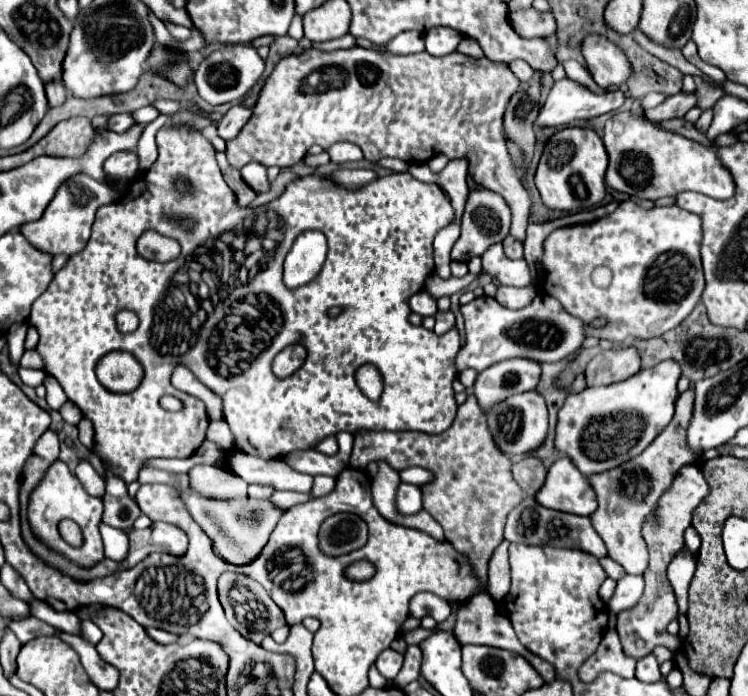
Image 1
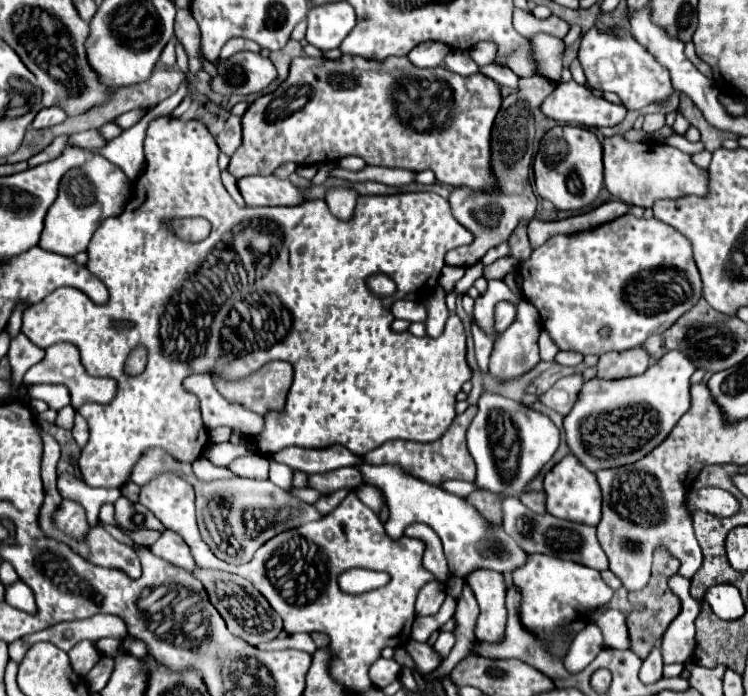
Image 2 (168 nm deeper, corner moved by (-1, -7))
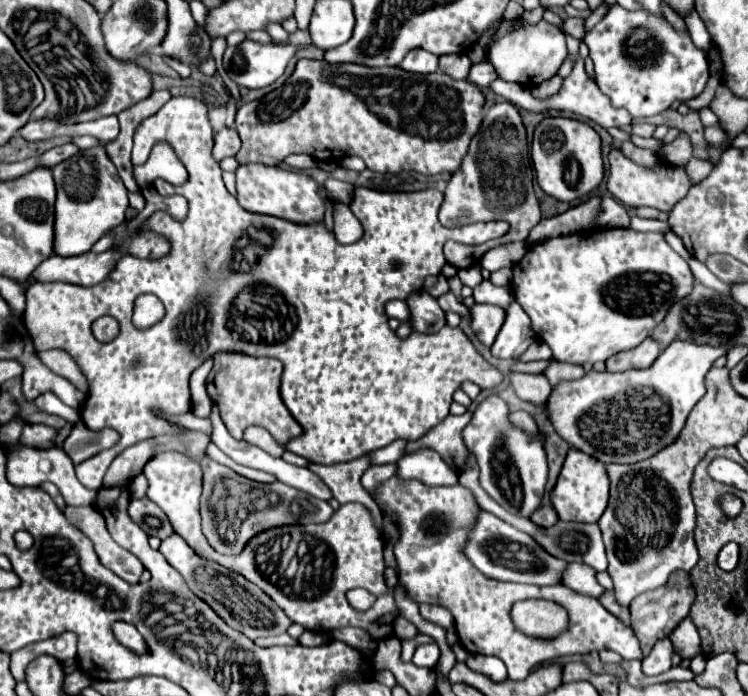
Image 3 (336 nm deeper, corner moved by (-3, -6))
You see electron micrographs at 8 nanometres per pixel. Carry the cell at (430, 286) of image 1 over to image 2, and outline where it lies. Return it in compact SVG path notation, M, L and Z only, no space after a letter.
M504 257L504 259L498 259L496 263L488 265L484 269L484 277L486 279L504 279L506 273L512 273L516 269L518 261L514 257Z

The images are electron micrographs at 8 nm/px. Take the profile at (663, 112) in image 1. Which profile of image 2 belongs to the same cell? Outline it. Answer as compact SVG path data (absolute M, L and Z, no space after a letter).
M652 113L652 115L646 115L644 117L644 125L642 129L650 135L654 131L660 131L664 127L664 113Z

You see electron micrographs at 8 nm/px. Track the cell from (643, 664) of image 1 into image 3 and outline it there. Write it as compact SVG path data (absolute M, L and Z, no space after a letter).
M668 638L658 640L654 644L652 652L642 660L642 672L646 676L658 676L658 674L670 670L670 666L672 666L672 662L670 662L672 652L674 652L674 648L672 648L672 642Z

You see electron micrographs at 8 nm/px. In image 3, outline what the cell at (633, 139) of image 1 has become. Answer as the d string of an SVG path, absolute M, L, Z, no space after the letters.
M614 146L608 154L608 164L610 164L610 174L608 174L608 190L610 194L624 206L630 208L640 208L640 206L652 206L658 210L672 210L672 206L684 198L692 186L690 176L686 174L684 166L666 166L664 162L658 162L656 166L648 168L642 166L634 160L630 160L628 156L622 154L622 150L618 146Z

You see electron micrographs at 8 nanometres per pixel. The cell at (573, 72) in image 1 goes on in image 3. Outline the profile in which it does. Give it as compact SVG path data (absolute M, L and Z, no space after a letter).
M540 20L538 24L532 24L532 26L526 26L526 24L518 26L514 32L510 32L504 38L500 38L498 42L494 42L494 46L490 48L488 60L494 64L500 78L504 78L508 82L520 82L520 84L532 88L548 78L552 78L560 70L566 54L568 54L566 36L562 34L562 30L546 20Z

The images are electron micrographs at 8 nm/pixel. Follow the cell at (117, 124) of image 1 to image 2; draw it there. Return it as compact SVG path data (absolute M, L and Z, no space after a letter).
M90 129L90 131L82 131L82 133L76 133L68 139L68 145L72 147L82 147L84 151L96 151L100 147L106 145L106 141L98 135L96 129Z

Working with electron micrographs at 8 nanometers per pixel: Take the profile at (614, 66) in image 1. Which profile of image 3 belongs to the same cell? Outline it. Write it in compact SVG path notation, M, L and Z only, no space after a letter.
M614 4L608 14L590 32L586 32L584 42L594 62L598 88L612 100L612 106L626 108L632 118L656 116L670 108L676 100L688 100L698 96L710 76L706 54L692 44L688 34L678 34L668 22L660 22L660 18L652 18L652 14L644 14L642 10L630 12Z

